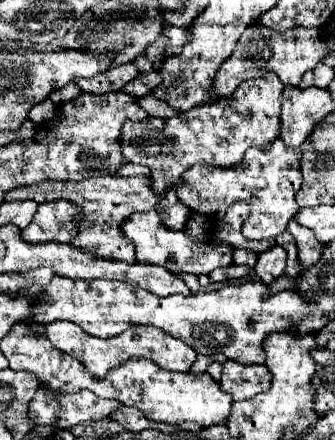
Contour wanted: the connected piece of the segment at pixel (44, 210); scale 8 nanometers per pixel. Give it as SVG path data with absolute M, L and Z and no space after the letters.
M67 200L39 204L33 222L21 230L27 242L71 242L77 236L81 210Z

